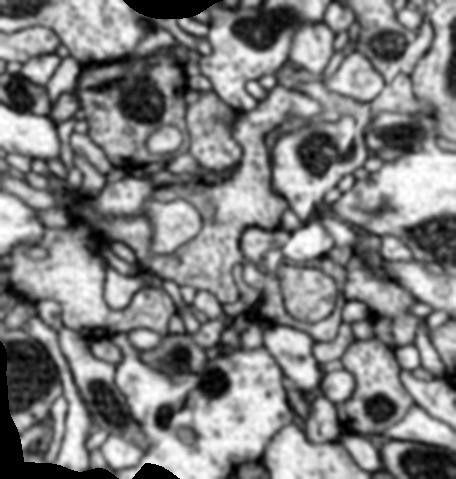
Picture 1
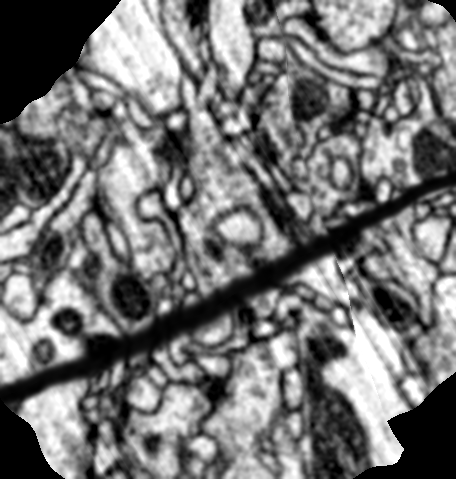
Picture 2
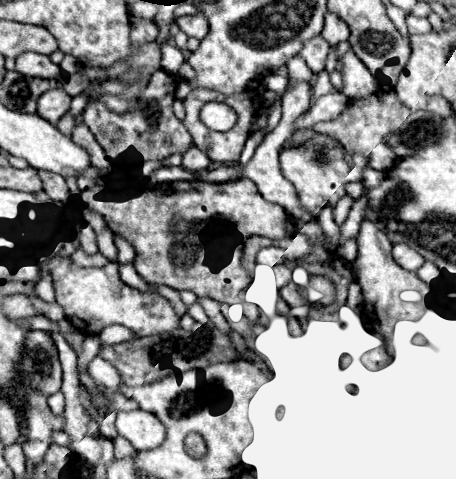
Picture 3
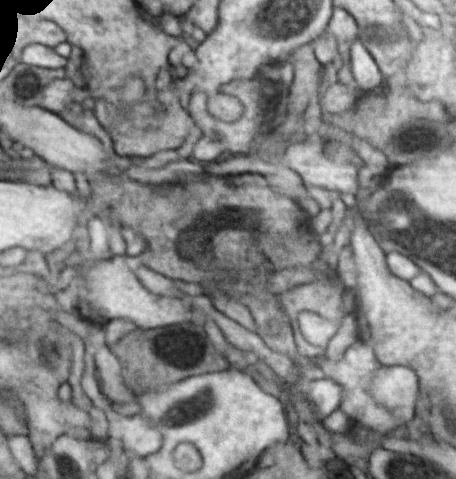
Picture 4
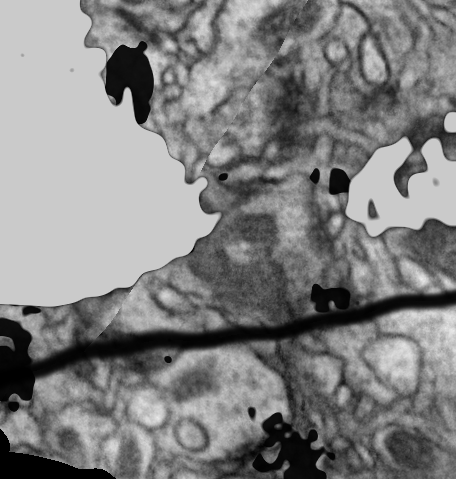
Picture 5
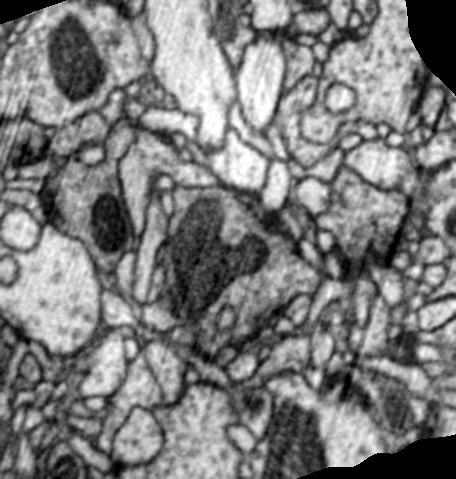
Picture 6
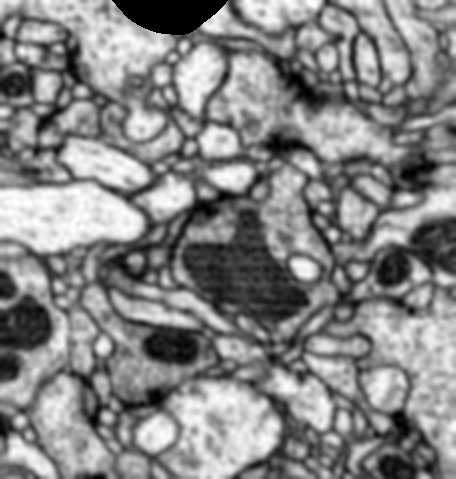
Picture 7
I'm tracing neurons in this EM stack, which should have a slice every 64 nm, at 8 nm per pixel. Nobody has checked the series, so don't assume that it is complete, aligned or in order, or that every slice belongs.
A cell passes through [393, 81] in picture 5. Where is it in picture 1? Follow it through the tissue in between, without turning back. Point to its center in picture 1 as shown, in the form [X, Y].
[394, 52]

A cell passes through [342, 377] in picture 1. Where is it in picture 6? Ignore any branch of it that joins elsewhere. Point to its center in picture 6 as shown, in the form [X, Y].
[106, 367]

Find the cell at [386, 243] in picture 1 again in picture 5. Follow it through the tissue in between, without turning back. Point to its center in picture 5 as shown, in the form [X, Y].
[411, 273]

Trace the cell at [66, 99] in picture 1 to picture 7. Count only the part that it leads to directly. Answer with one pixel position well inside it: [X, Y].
[46, 86]

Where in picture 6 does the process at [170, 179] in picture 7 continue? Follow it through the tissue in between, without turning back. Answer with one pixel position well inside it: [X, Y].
[236, 165]

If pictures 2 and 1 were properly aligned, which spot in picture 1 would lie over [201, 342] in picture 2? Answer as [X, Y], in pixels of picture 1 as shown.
[327, 310]

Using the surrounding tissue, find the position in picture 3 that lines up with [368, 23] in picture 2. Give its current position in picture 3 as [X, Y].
[113, 16]

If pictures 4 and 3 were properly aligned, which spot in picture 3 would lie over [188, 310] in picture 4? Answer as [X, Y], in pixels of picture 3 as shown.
[181, 318]

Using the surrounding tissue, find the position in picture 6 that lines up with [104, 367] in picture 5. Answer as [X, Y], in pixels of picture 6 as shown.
[35, 172]

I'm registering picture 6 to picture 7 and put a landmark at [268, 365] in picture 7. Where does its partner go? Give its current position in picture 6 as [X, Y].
[122, 318]

